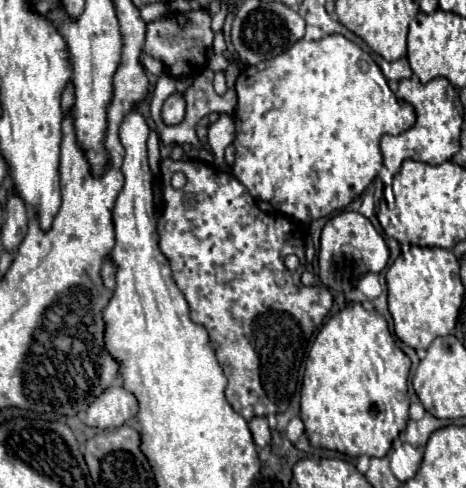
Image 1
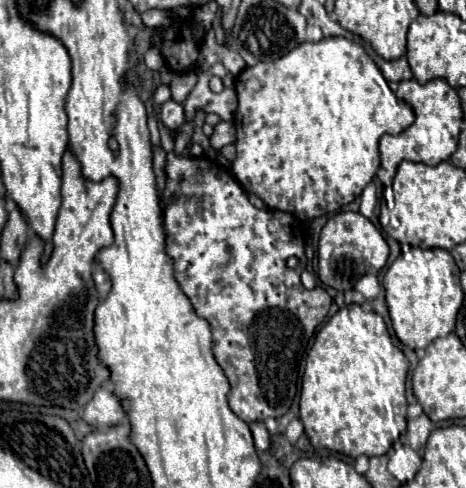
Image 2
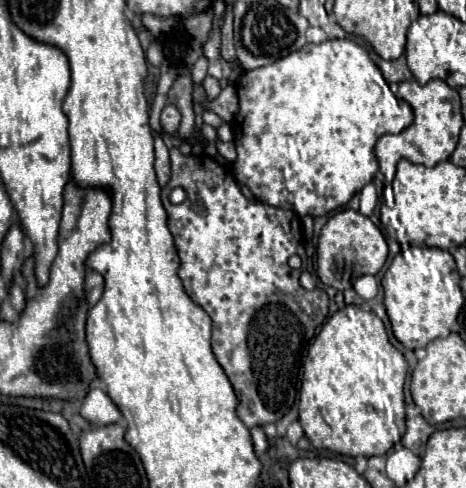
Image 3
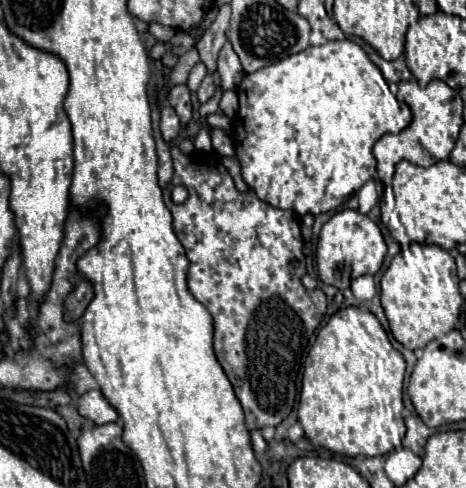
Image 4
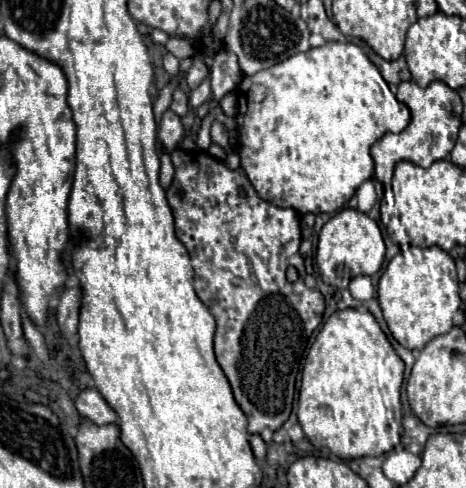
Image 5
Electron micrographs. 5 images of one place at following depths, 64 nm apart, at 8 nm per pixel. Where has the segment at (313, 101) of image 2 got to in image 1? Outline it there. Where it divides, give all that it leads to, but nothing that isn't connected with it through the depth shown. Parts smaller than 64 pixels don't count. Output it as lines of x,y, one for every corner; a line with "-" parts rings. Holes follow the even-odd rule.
330,34
330,36
324,36
324,38
314,40
314,42
298,40
294,46
290,46
280,56
276,56
272,60
264,60
264,62
256,64
256,66
242,68
240,76
236,80
236,94
238,94
238,106
236,106
236,112
234,112
236,160
234,160
234,166
232,166
232,174
248,188
248,192
252,192
254,198
272,204
274,210
278,210
278,212
282,212
282,214
298,220
298,222
304,222
304,224
310,224
312,220
318,220
322,216
330,216
330,214
346,208
354,198
358,198
382,168
380,138
384,134
400,134
400,132
408,130
416,122
414,108
410,104
406,104
406,102
400,102
394,96
394,92
388,88
386,78
382,76
382,70
372,60
372,56
368,52
364,52
358,44
350,42
348,38
344,38
340,34

